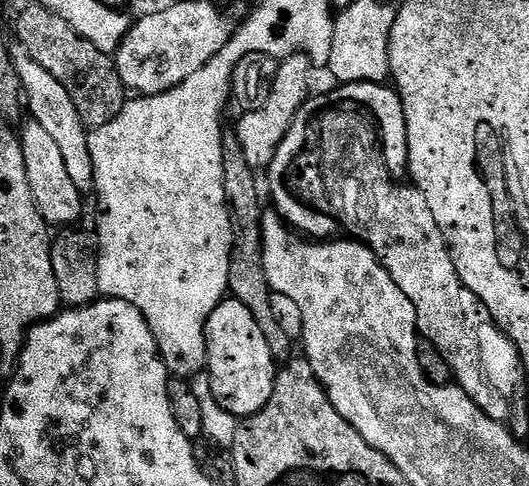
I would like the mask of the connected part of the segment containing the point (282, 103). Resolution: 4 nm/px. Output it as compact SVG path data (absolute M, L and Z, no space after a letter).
M304 54L289 56L280 61L277 66L277 80L267 102L259 106L259 110L245 112L242 120L235 125L239 146L243 146L243 155L246 156L247 162L251 162L254 170L265 170L272 164L275 150L279 150L279 142L283 142L287 130L291 130L295 114L300 112L302 106L310 99L309 83L313 80L313 69L314 62Z

